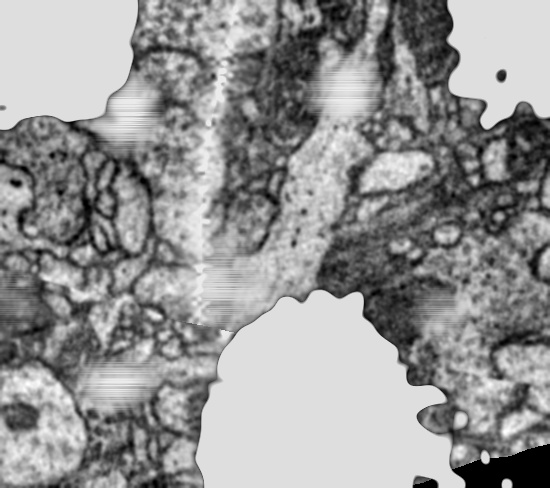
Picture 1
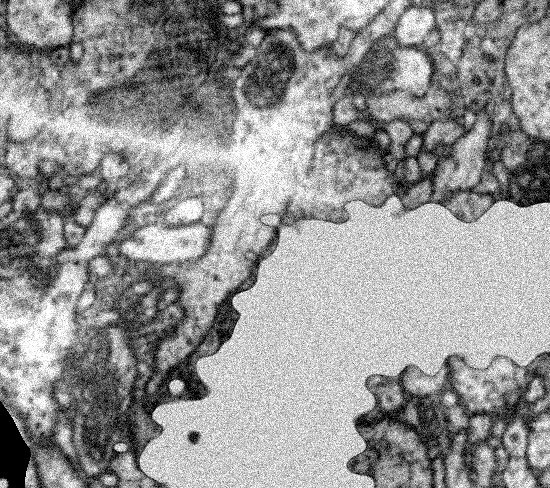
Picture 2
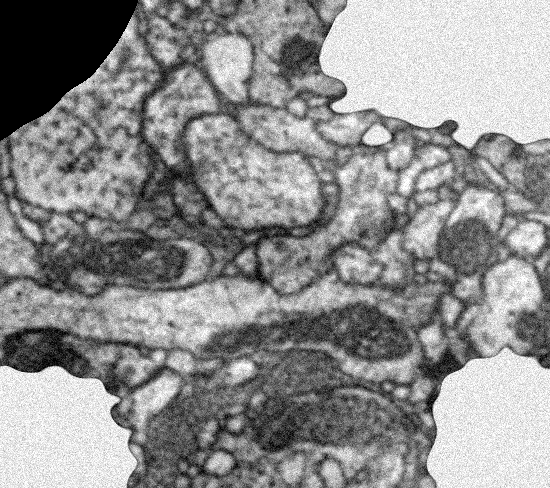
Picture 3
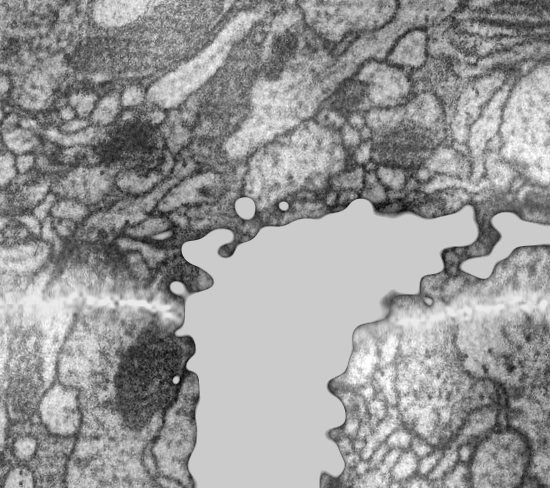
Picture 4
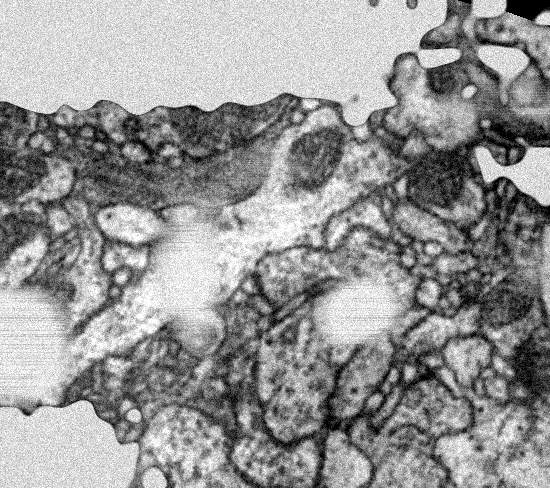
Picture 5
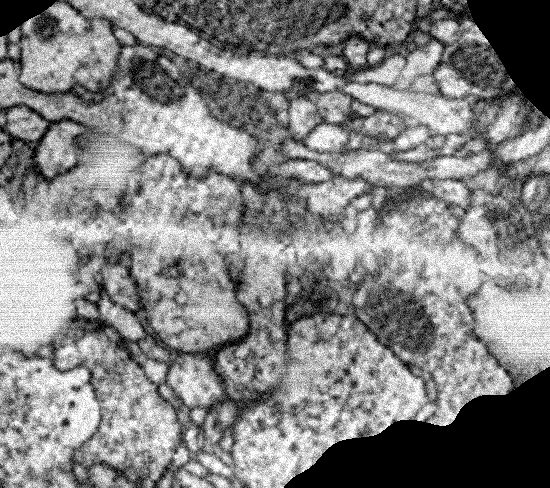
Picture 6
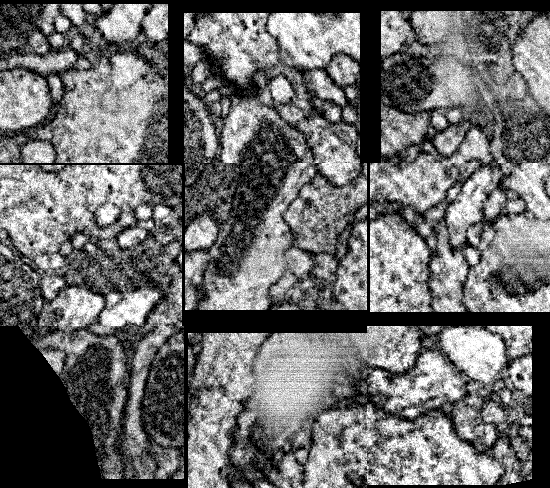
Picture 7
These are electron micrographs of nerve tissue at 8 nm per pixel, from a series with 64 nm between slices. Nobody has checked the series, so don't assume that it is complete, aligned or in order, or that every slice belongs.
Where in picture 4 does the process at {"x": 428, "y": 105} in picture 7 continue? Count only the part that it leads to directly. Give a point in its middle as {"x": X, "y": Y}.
{"x": 378, "y": 84}

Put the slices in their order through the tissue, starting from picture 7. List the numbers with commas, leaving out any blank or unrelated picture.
7, 3, 5, 1, 2, 6, 4

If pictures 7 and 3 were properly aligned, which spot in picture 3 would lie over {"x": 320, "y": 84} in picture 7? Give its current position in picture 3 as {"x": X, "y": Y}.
{"x": 449, "y": 305}

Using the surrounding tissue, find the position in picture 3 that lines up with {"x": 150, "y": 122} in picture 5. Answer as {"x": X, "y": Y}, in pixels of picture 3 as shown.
{"x": 237, "y": 455}

